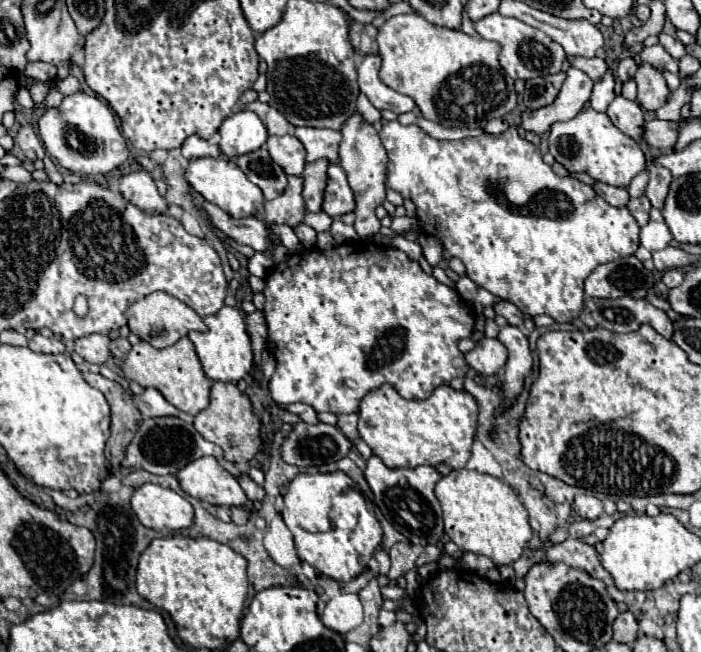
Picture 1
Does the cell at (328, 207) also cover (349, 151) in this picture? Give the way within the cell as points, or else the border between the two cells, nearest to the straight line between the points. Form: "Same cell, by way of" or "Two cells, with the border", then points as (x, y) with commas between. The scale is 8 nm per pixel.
Two cells, with the border (339, 162), (341, 164), (341, 167), (343, 167), (343, 169), (345, 170), (349, 185), (351, 186), (353, 193), (355, 194), (356, 207), (354, 211)

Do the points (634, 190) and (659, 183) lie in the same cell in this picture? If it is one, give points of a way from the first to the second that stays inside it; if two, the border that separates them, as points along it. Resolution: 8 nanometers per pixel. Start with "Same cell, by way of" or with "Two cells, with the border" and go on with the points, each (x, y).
Two cells, with the border (645, 194), (645, 189), (647, 188), (650, 179), (649, 172), (647, 169)

